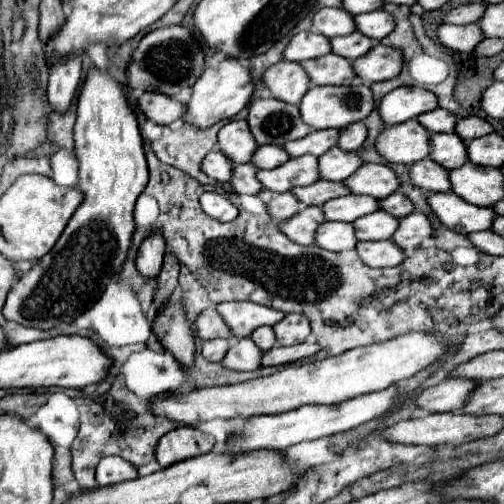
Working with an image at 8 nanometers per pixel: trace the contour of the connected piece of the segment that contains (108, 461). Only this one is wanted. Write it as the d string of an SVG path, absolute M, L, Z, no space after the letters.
M108 456L108 458L100 460L100 464L96 468L96 480L100 486L112 486L118 482L134 480L134 478L138 478L136 466L118 456Z

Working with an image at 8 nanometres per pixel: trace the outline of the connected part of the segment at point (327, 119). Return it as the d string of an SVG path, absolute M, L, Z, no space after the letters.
M314 86L306 92L306 96L300 102L302 120L312 130L322 130L322 128L342 130L348 124L364 120L372 110L374 110L374 98L372 98L372 90L366 86L324 86L324 88Z

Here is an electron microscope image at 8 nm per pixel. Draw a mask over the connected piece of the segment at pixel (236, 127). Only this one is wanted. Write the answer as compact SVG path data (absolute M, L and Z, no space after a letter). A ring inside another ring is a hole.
M246 120L228 122L218 132L218 144L220 144L220 150L236 164L238 162L250 162L252 154L258 148L256 140L252 140L252 132L250 132Z

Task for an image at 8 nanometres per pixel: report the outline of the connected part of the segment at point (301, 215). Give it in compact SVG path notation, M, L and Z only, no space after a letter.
M308 206L302 208L298 214L294 214L290 220L282 222L280 230L296 244L312 246L316 244L316 228L324 222L326 222L324 210L320 206Z

